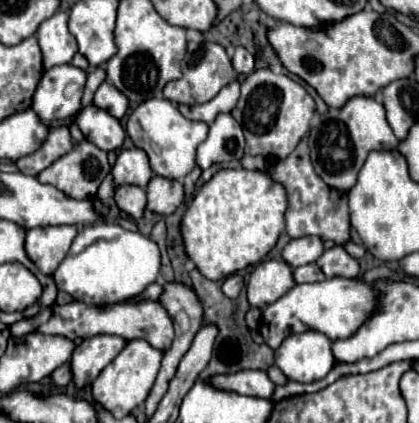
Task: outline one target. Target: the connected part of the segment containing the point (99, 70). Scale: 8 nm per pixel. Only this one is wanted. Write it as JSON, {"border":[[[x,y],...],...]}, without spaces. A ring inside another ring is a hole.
{"border":[[[95,67],[95,69],[89,71],[89,75],[87,75],[87,83],[85,83],[83,101],[81,101],[83,109],[85,109],[87,105],[93,103],[93,93],[97,91],[97,87],[99,87],[103,81],[105,81],[105,67]]]}

